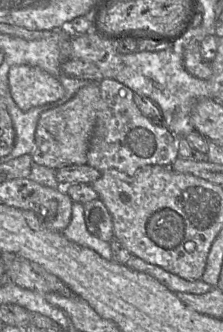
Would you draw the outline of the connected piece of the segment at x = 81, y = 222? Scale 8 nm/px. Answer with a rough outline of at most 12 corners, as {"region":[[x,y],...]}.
{"region":[[73,203],[68,240],[113,260],[110,242],[88,231],[82,203]]}

